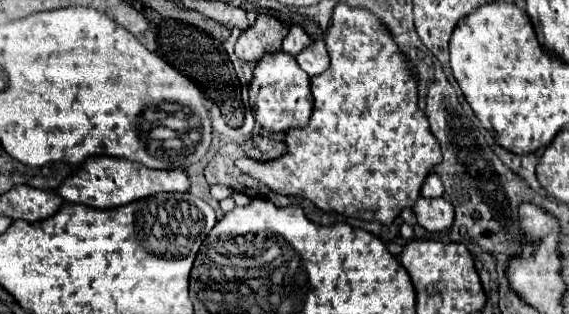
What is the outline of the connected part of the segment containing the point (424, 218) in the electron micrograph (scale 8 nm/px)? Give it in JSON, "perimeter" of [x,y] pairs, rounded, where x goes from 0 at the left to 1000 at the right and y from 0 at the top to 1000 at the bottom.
{"perimeter":[[[740,627],[726,672],[733,678],[733,710],[740,723],[747,723],[750,736],[779,736],[789,729],[796,710],[796,659],[782,627],[768,627],[768,634],[747,634]]]}

